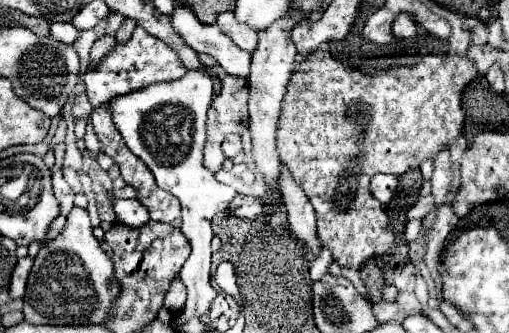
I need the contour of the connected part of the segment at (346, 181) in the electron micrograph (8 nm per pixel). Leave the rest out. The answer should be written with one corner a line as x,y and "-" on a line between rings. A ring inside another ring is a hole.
311,51
295,69
283,103
277,151
317,213
317,231
323,247
333,253
333,259
339,261
341,267
359,271
367,259
391,249
395,233
387,211
369,191
371,177
377,173
403,175
419,167
425,159
437,159
443,149
449,149
459,139
465,125
461,95
477,77
479,71
473,59
451,53
443,57
425,55
413,67
393,67
365,75
333,59
329,51

